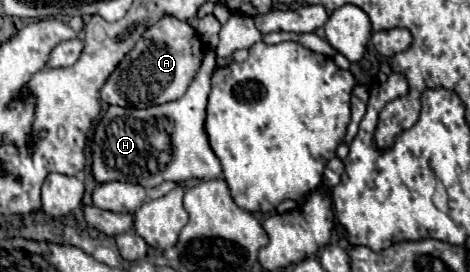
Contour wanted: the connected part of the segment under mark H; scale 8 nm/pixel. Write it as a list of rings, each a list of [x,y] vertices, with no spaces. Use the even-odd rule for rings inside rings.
[[[208,50],[202,66],[180,100],[154,106],[154,110],[132,110],[110,106],[100,120],[92,140],[92,174],[96,182],[138,182],[156,188],[164,180],[186,182],[190,178],[220,178],[222,166],[212,152],[204,132],[204,108],[210,92],[210,76],[216,68],[216,54]]]

